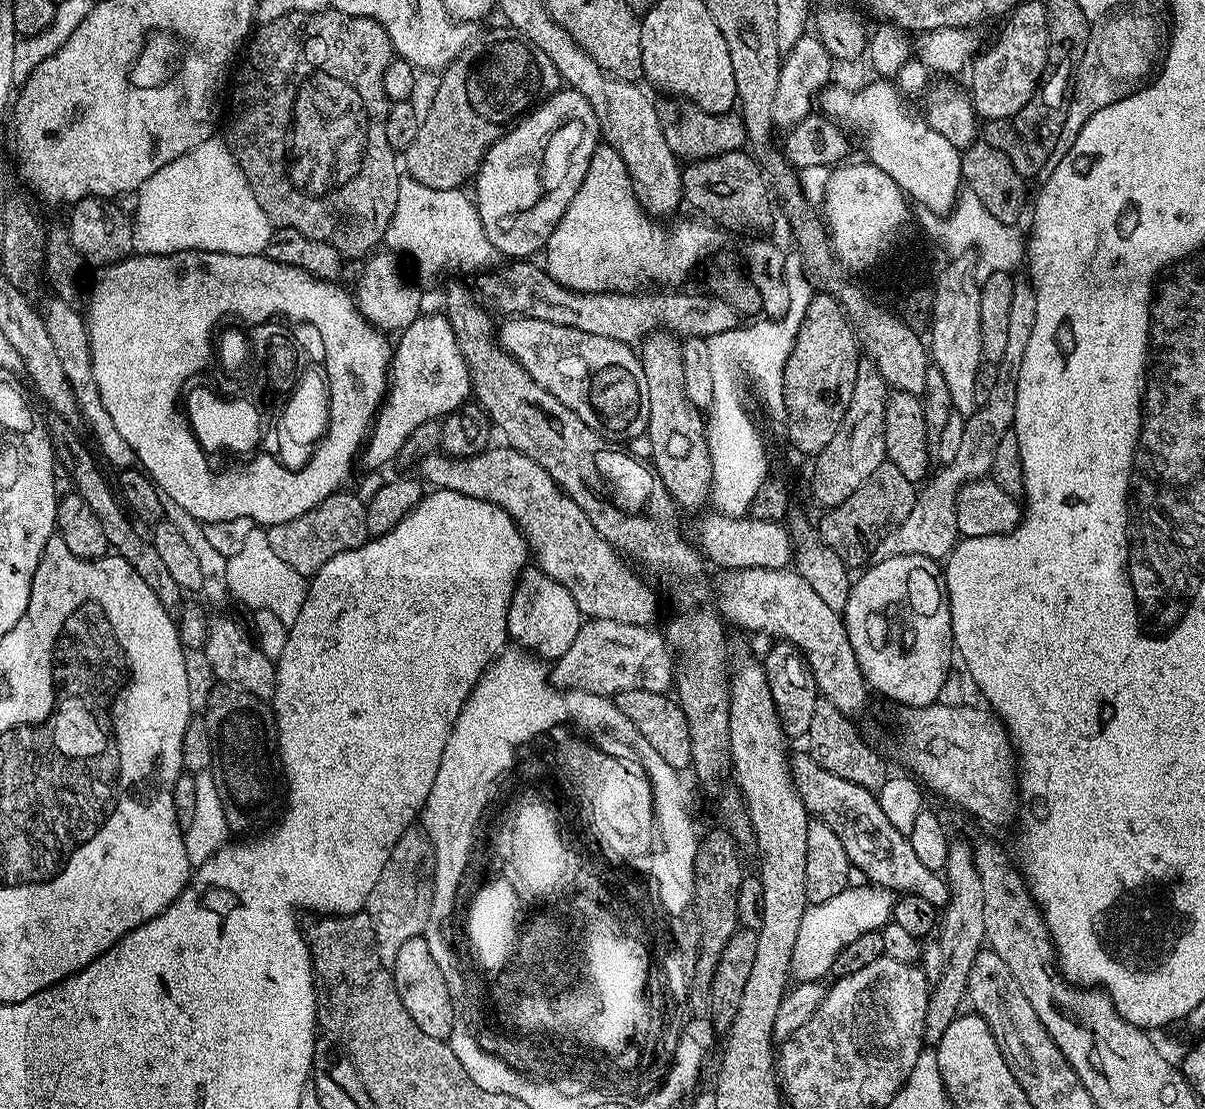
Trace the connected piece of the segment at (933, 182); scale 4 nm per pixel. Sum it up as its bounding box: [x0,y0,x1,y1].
[818,78,962,217]

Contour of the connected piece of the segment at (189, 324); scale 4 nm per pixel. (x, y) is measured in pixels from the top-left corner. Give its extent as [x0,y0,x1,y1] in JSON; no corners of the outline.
[86,252,390,522]

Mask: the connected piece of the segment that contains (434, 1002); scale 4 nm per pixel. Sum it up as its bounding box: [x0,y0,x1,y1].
[390,935,454,1042]

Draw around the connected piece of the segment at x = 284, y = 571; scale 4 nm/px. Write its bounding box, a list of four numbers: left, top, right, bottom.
[226,526,309,626]

